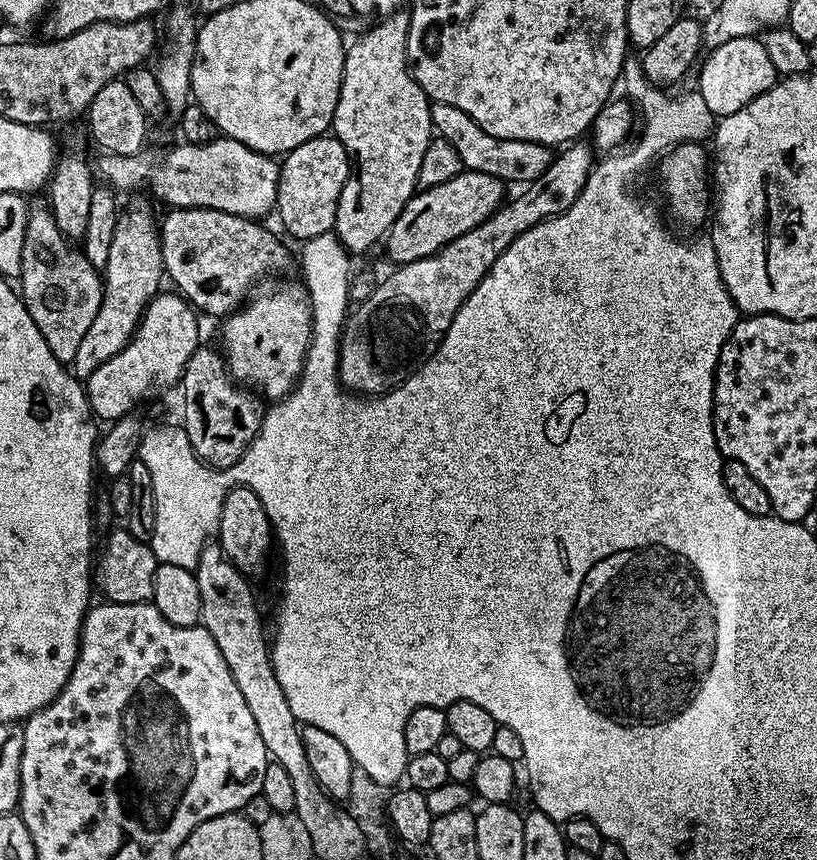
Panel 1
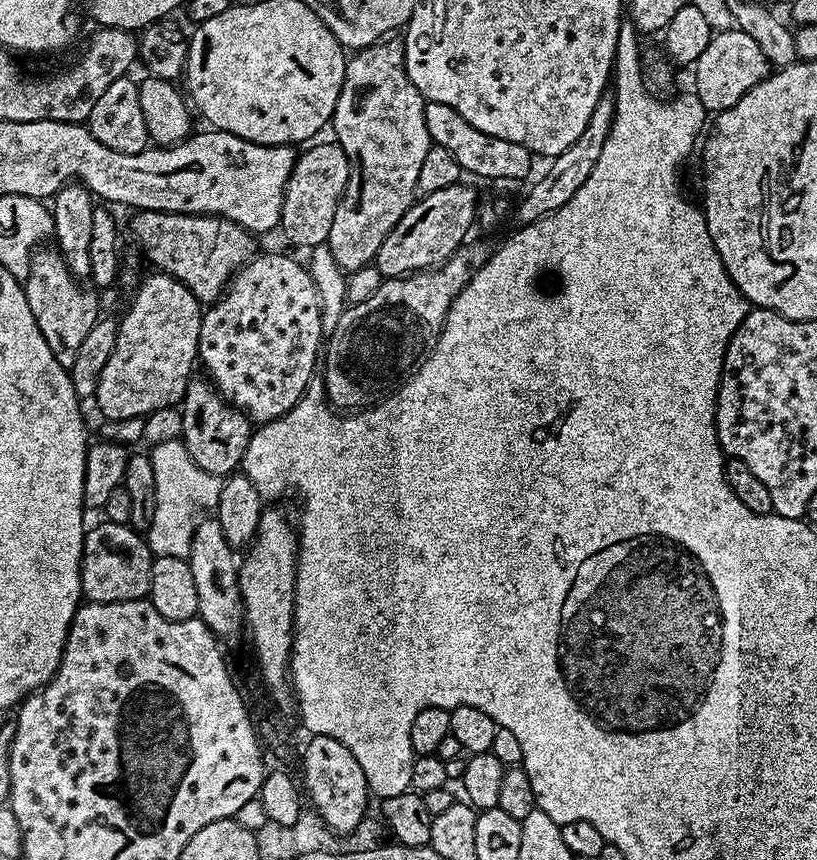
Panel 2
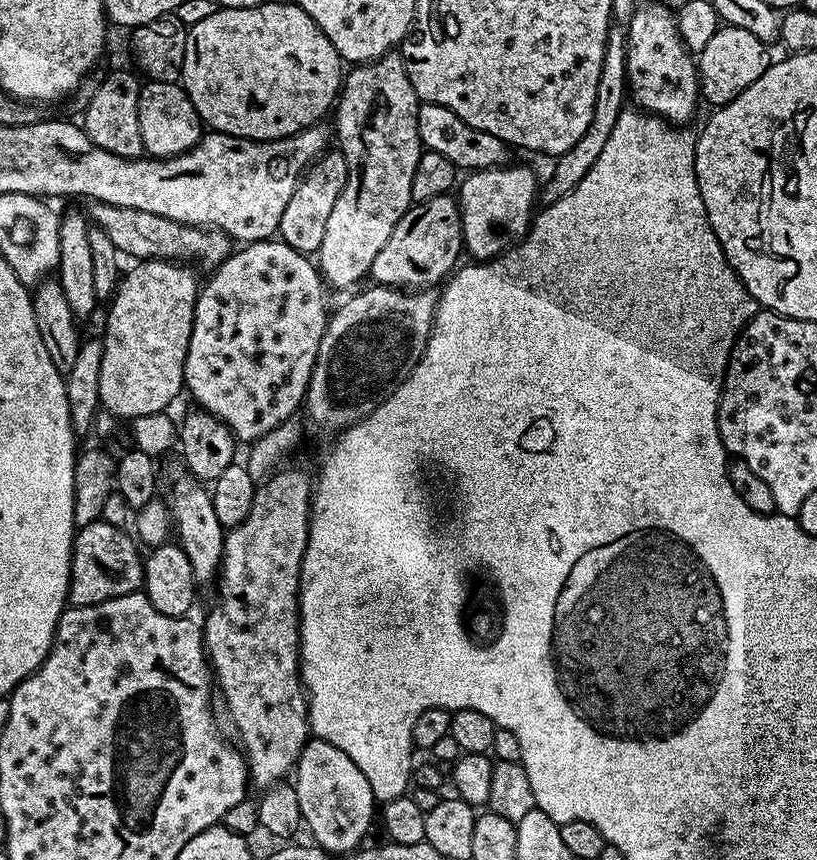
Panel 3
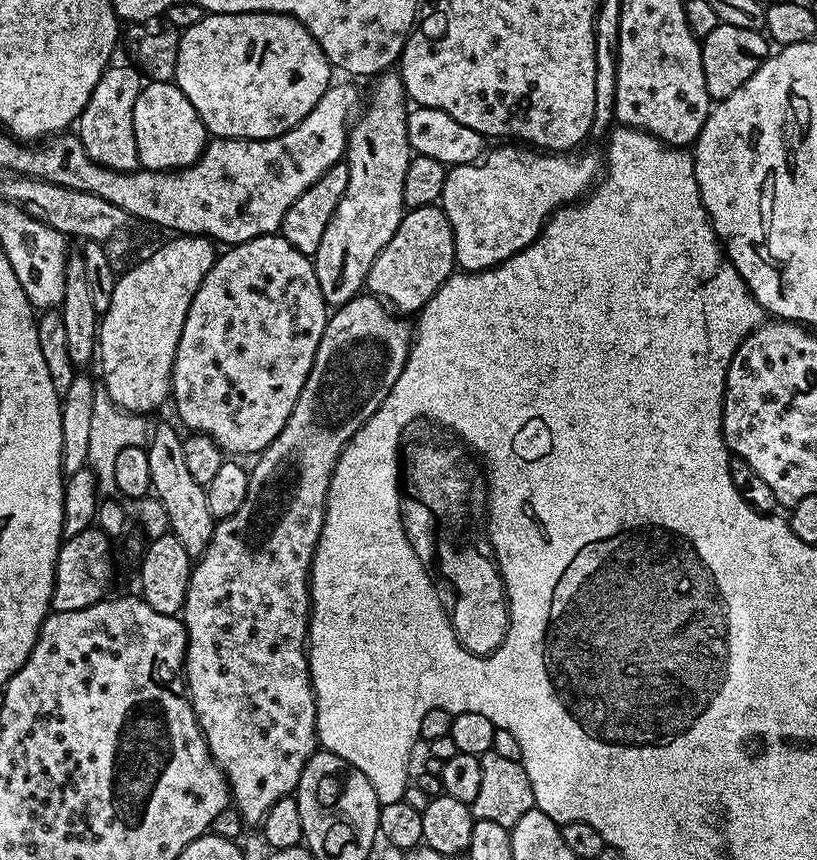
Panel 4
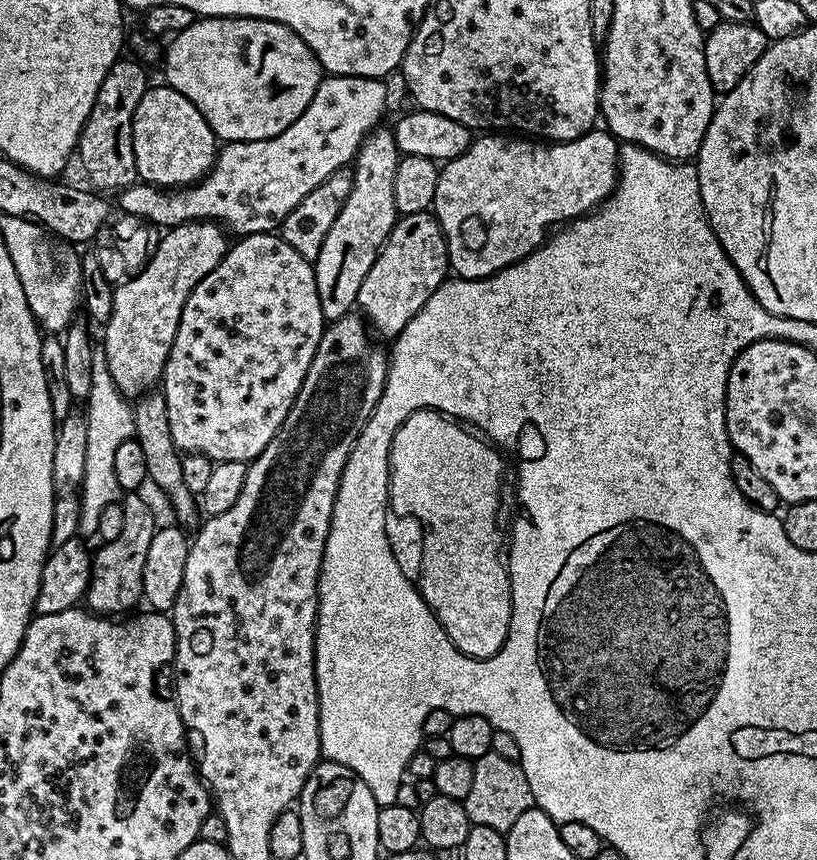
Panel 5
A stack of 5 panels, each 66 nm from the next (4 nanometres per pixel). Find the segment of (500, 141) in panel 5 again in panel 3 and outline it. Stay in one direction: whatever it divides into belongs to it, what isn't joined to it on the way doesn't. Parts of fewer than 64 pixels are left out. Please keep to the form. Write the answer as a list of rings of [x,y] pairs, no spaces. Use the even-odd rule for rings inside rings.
[[[501,166],[481,172],[469,171],[459,181],[458,203],[462,218],[464,252],[473,261],[487,262],[512,247],[528,235],[538,204],[538,180],[528,168]]]

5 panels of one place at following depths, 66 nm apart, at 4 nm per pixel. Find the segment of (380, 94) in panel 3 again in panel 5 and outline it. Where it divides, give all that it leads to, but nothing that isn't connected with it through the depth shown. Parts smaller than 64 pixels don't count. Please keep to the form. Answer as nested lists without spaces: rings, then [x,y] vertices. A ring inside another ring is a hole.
[[[384,126],[372,131],[356,151],[350,198],[346,198],[342,214],[334,218],[334,226],[330,226],[330,234],[326,234],[326,242],[322,242],[322,250],[318,250],[318,258],[314,261],[318,298],[325,321],[342,318],[356,308],[358,290],[362,290],[362,282],[366,274],[370,274],[370,266],[374,266],[380,257],[380,249],[392,233],[398,219],[394,206],[394,176],[401,155],[395,131],[388,129],[387,132]]]

